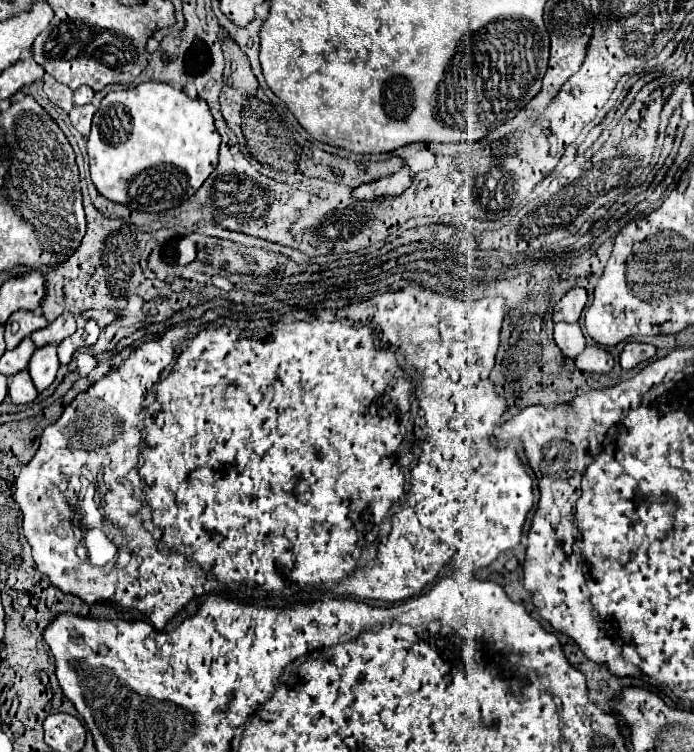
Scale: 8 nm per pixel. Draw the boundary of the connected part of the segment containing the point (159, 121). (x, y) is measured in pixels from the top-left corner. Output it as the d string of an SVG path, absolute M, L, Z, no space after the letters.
M140 83L136 87L130 87L130 89L124 89L124 91L110 91L102 103L100 103L100 109L94 113L94 119L92 119L92 131L88 135L88 165L90 165L90 179L92 183L96 185L98 193L102 197L106 197L108 201L114 201L114 203L120 203L120 205L126 205L130 209L136 209L136 211L142 211L142 213L162 213L162 211L168 211L168 209L174 209L178 205L182 205L186 199L190 199L196 189L200 189L200 185L208 179L208 175L216 169L218 165L218 147L220 147L220 135L214 127L214 119L210 115L210 109L204 101L198 101L198 99L190 99L186 97L186 93L182 93L180 89L174 89L172 85L162 85L162 83Z

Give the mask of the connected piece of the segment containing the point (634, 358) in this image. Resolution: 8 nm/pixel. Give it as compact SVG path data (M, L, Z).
M628 343L620 355L620 365L624 371L634 369L636 365L654 359L656 355L656 347L646 345L646 343Z

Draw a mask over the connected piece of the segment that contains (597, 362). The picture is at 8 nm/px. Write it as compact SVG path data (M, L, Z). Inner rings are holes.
M588 345L584 353L576 357L576 367L588 373L608 373L614 367L612 355L600 345Z

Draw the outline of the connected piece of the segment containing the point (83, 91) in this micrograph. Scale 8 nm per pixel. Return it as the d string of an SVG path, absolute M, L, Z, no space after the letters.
M82 85L80 89L74 91L74 103L76 105L86 105L86 103L90 103L92 97L94 97L94 91L88 85Z

